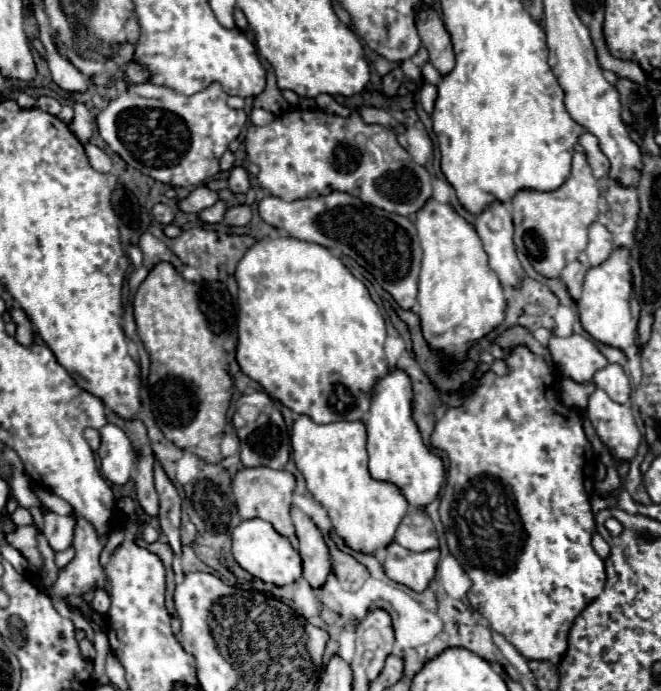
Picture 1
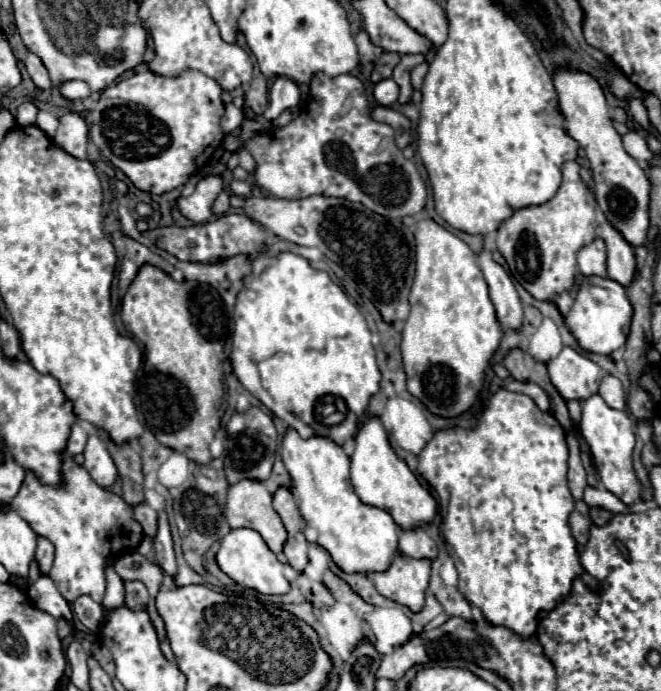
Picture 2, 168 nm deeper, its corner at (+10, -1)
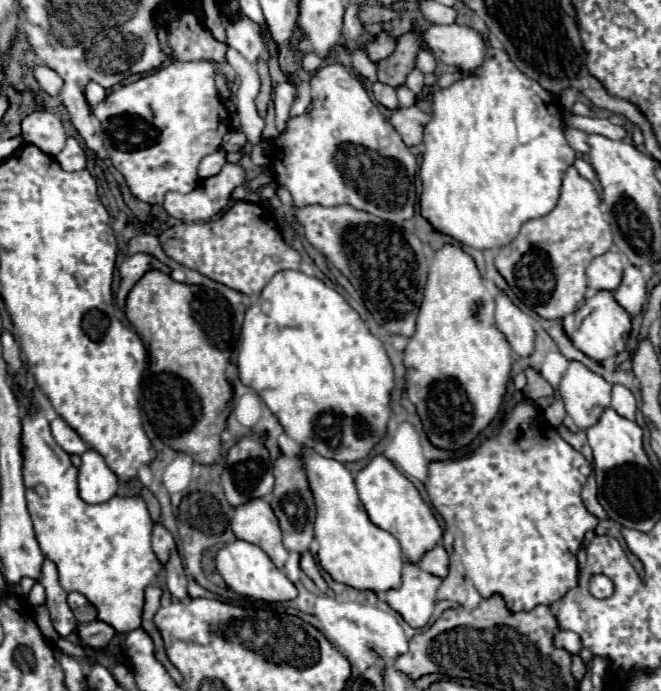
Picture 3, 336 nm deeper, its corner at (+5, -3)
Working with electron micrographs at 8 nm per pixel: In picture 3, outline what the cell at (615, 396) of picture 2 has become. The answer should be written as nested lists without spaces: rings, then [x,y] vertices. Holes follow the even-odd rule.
[[[612,385],[612,409],[618,415],[634,421],[634,415],[636,415],[636,399],[630,393],[630,389],[626,389],[624,385]]]

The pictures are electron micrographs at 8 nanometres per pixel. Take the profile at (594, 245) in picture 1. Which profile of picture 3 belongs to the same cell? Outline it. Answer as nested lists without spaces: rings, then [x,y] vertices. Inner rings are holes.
[[[614,251],[596,257],[586,269],[588,285],[592,291],[616,291],[622,281],[622,273],[624,273],[624,259]]]

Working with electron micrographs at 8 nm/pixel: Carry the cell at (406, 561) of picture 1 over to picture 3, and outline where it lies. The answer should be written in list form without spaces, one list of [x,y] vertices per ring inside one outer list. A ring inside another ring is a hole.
[[[406,563],[402,571],[402,585],[400,589],[386,591],[382,599],[402,615],[402,619],[414,627],[422,629],[434,611],[436,591],[440,587],[440,579],[422,571],[418,565]]]

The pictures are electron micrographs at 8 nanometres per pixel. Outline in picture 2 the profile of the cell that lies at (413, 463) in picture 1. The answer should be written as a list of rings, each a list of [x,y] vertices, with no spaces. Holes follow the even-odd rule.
[[[377,415],[365,417],[361,423],[361,429],[355,435],[355,443],[357,447],[351,457],[351,483],[359,499],[363,503],[389,511],[395,523],[403,529],[431,523],[437,511],[435,497],[415,477],[415,473],[407,467],[407,463],[401,457],[397,457],[395,449],[389,443],[389,435],[387,435],[387,429],[383,427],[381,417]]]

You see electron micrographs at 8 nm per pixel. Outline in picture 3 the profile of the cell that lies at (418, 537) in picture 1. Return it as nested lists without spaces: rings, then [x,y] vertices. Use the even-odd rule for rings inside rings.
[[[438,545],[430,553],[426,553],[426,557],[418,563],[418,567],[444,579],[448,575],[448,553],[444,551],[442,545]]]

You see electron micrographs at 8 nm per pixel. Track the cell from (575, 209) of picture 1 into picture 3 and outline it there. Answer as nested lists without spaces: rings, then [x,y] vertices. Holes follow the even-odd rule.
[[[568,167],[562,179],[562,191],[558,205],[544,217],[532,219],[522,225],[518,237],[502,247],[494,259],[494,265],[498,273],[506,279],[506,283],[512,287],[514,295],[520,303],[524,303],[528,309],[536,311],[542,319],[564,319],[566,315],[574,313],[576,305],[584,301],[588,279],[586,279],[586,267],[592,263],[594,257],[604,255],[612,247],[612,233],[610,225],[606,223],[602,211],[600,211],[600,197],[590,181],[578,175],[574,167]]]

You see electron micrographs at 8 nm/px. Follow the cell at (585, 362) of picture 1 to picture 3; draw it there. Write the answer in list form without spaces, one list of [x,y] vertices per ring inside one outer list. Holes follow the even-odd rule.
[[[578,361],[568,365],[558,389],[568,417],[578,429],[596,425],[602,411],[610,407],[612,385]]]

